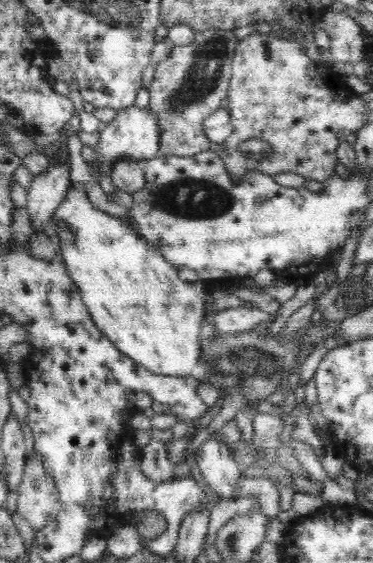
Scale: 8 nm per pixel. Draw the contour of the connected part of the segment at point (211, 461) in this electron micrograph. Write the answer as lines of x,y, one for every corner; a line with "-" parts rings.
216,437
203,442
195,454
197,466
203,482
211,488
213,494
234,498
233,490
237,486
241,467
231,455
231,449

